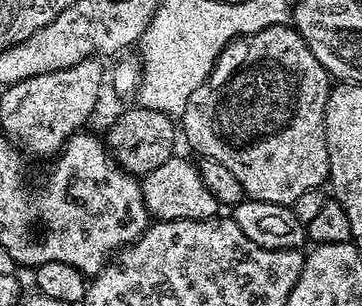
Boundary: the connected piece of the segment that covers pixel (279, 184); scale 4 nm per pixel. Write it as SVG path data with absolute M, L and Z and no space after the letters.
M290 25L270 26L256 34L248 34L236 41L229 43L215 63L215 69L211 71L206 82L200 84L189 96L185 104L185 112L181 115L181 134L187 137L187 142L203 158L211 158L218 164L223 164L229 171L237 176L244 195L256 202L272 202L278 206L291 206L297 200L297 196L305 196L305 192L320 189L328 181L331 165L329 164L329 152L325 140L325 120L323 119L323 105L331 94L333 79L327 70L313 56L313 52L307 47L307 42L299 35L297 29Z

